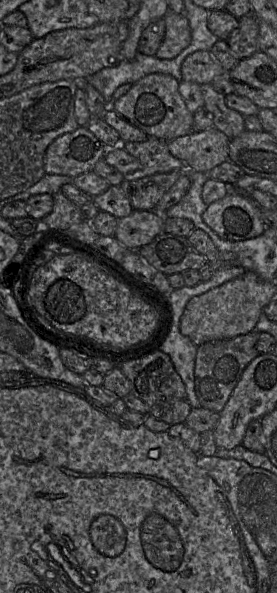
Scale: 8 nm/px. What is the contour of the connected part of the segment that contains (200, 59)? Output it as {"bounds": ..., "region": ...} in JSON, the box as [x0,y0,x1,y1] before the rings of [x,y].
{"bounds":[181,50,226,84],"region":[[[198,50],[188,55],[181,65],[182,81],[212,84],[221,76],[226,76],[221,63],[208,51]]]}

